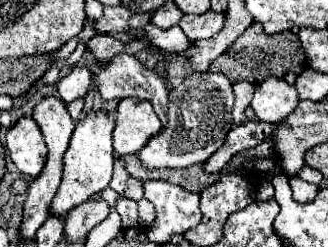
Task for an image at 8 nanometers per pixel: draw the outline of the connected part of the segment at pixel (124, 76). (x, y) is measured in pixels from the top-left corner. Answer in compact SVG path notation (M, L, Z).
M121 53L115 61L101 65L95 75L95 85L103 99L125 99L139 97L153 103L155 113L161 121L167 121L167 97L169 91L155 71L145 69L135 57Z

